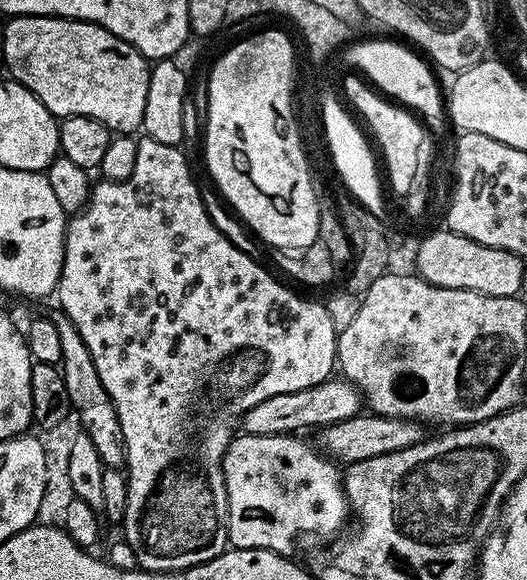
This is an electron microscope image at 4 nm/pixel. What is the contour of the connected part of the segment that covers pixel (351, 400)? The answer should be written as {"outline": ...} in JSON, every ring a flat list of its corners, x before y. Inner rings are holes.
{"outline":[[329,379,302,391,290,391,282,395,270,395,270,399,262,399,258,407,250,407,250,411,244,413,242,429,250,435,296,435,304,431,300,429,316,431,325,425,350,419,361,412,361,409,362,394,356,386,343,379]]}

